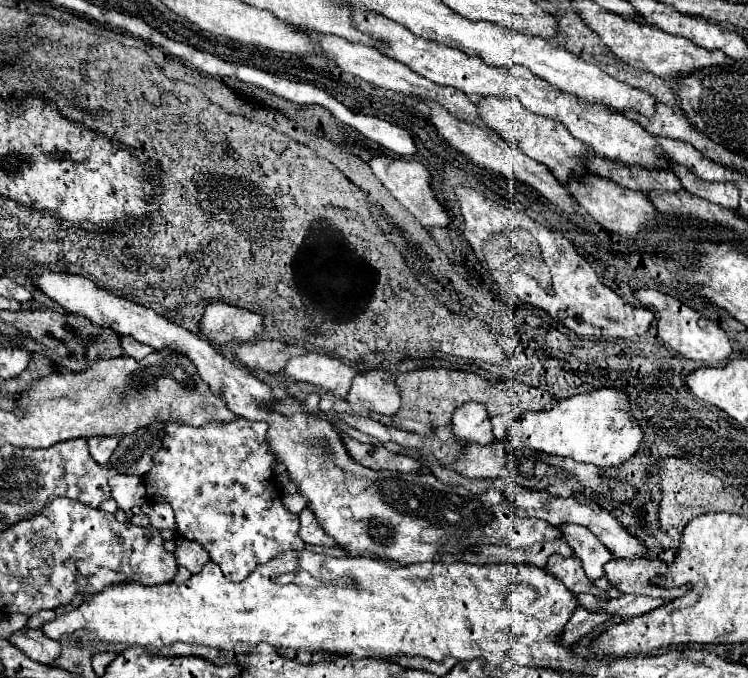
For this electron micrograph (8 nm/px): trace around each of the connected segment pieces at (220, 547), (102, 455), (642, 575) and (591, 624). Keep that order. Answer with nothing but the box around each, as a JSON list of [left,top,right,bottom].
[[143,418,305,582],[89,436,121,466],[605,558,685,598],[563,606,611,646]]

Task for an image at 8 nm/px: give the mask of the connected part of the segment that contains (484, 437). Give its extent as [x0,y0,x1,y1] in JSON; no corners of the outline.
[451,402,495,444]

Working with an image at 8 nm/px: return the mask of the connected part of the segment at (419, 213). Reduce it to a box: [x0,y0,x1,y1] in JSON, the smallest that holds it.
[371,156,449,228]

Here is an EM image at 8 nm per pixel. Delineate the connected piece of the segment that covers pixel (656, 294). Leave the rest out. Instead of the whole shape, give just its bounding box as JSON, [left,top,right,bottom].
[635,288,731,366]

